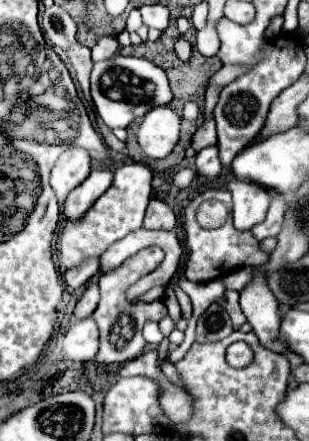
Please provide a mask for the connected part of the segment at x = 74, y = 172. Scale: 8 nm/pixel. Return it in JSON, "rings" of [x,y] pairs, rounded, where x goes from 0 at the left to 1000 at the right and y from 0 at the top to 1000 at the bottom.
{"rings":[[[236,333],[217,338],[178,370],[165,388],[165,424],[184,438],[191,465],[204,469],[204,456],[230,429],[243,429],[269,406],[282,406],[294,379],[294,356],[275,338]]]}

